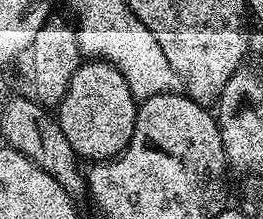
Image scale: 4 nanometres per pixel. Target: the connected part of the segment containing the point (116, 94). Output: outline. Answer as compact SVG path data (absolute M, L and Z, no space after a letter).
M90 58L78 67L76 74L72 74L68 94L64 94L56 109L56 119L60 130L64 130L64 138L68 138L72 150L83 161L111 161L126 149L132 138L138 105L139 101L134 99L117 66Z

